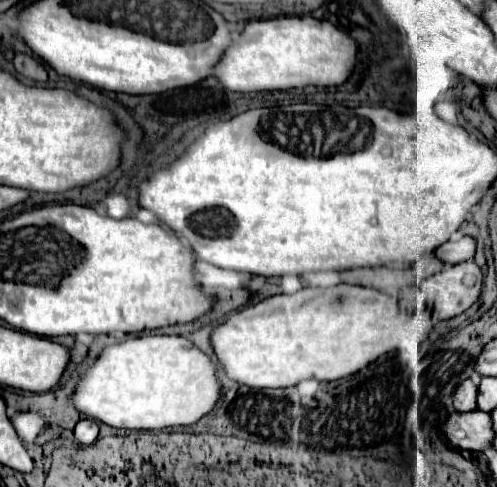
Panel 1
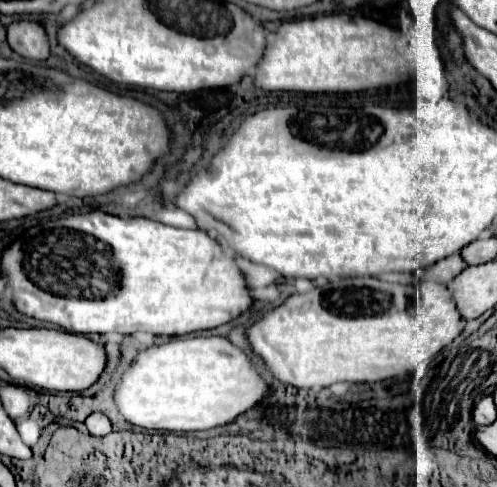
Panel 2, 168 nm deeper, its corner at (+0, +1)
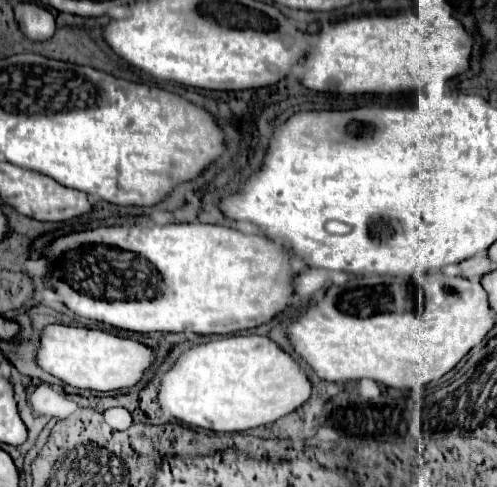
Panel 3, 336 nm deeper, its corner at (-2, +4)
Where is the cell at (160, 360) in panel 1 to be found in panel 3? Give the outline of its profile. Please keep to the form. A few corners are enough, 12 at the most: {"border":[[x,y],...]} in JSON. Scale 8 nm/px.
{"border":[[267,336],[187,350],[159,404],[243,432],[301,408],[307,372]]}

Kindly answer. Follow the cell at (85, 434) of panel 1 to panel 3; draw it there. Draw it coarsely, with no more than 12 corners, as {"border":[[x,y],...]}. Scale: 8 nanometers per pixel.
{"border":[[125,408],[105,410],[107,424],[127,430],[133,416]]}

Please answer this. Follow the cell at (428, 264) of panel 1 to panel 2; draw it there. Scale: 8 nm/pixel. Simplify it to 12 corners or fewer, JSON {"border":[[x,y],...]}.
{"border":[[459,255],[427,267],[437,283],[447,285],[467,267]]}

